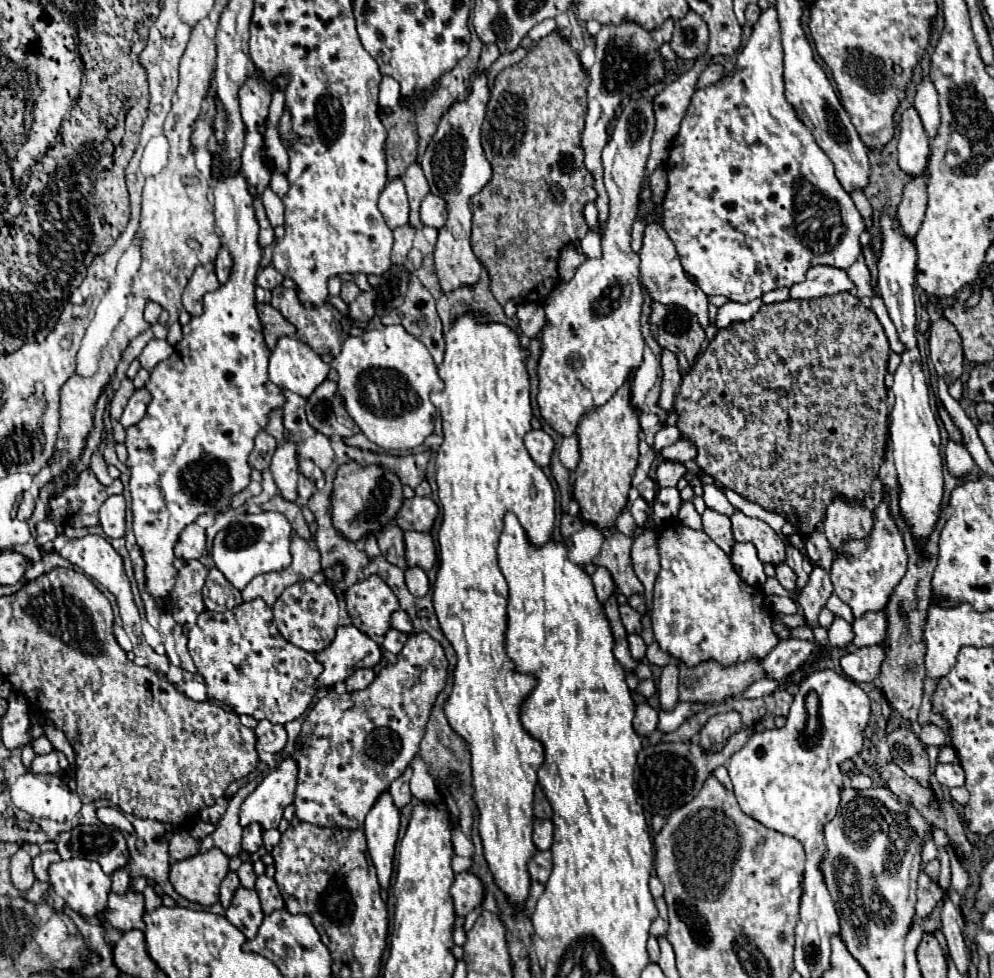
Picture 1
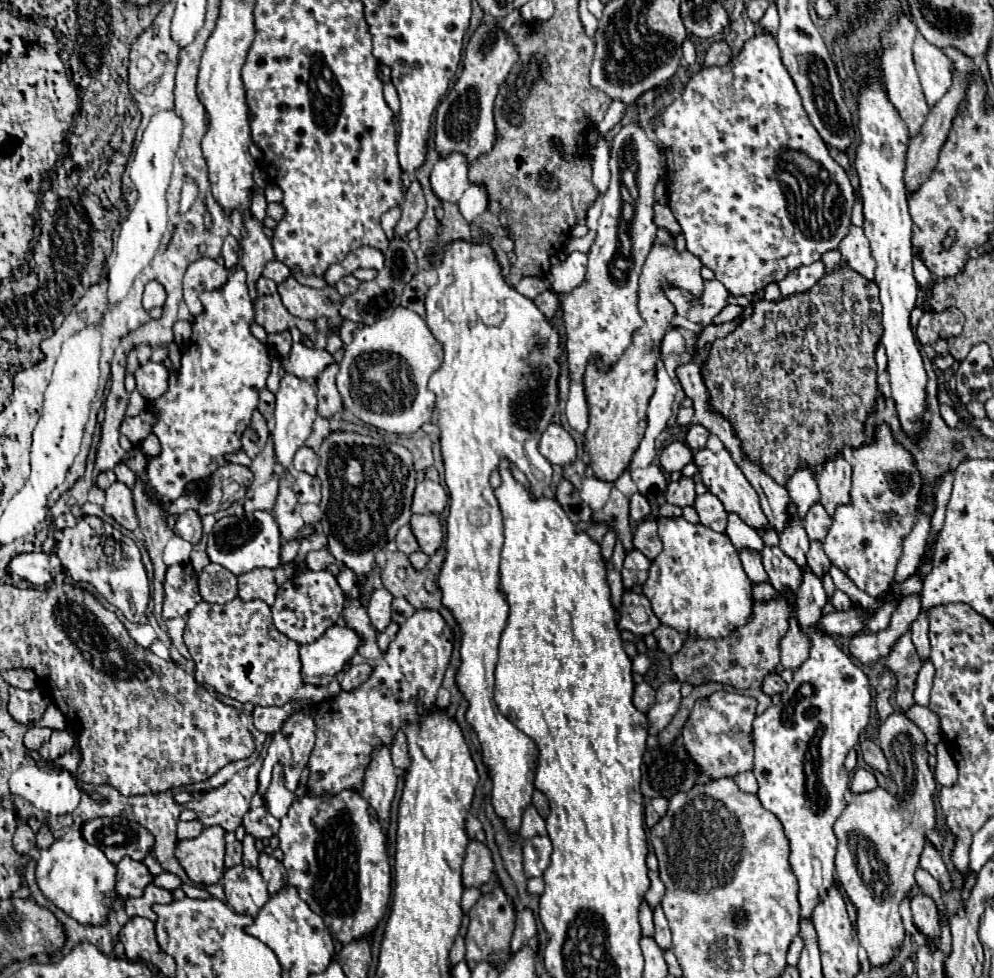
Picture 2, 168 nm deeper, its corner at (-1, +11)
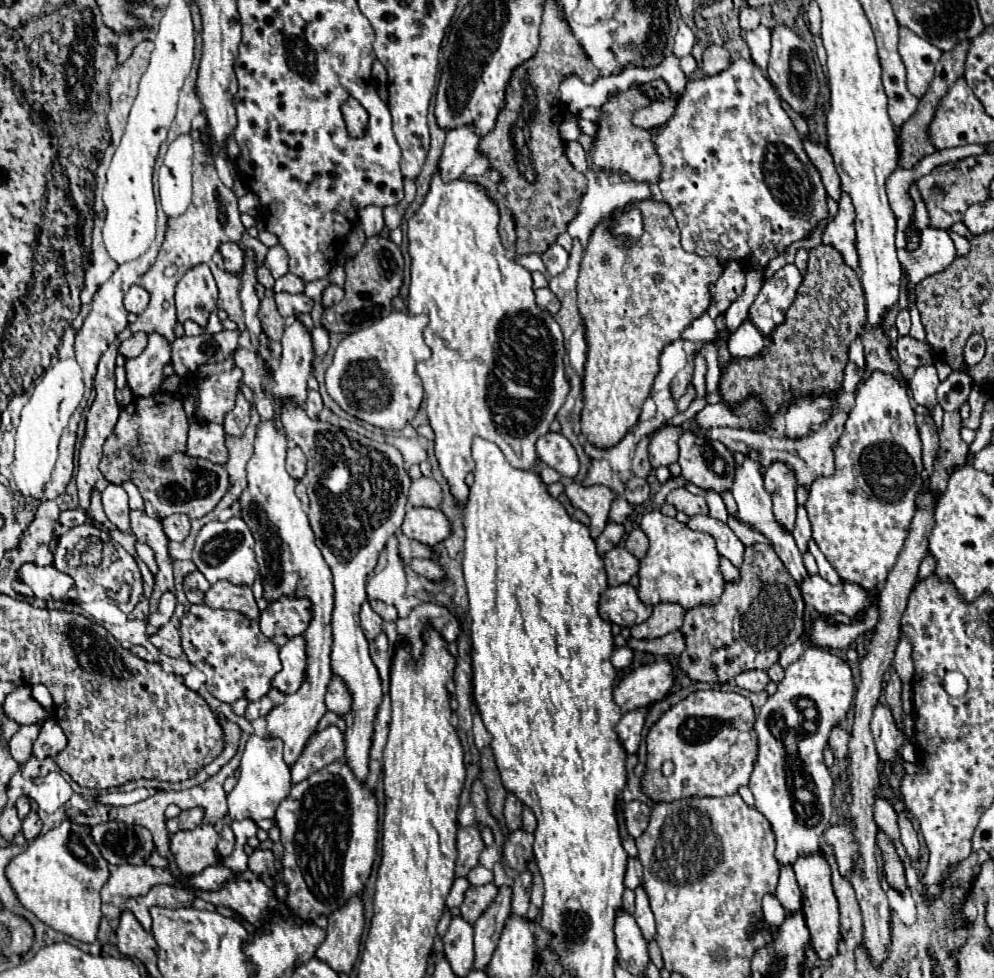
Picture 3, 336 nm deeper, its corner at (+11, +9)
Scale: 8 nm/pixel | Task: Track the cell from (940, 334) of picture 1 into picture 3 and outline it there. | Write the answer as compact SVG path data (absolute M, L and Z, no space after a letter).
M898 310L898 314L896 314L898 334L900 334L900 336L908 336L910 326L912 326L912 322L910 322L910 312L908 312L908 310Z

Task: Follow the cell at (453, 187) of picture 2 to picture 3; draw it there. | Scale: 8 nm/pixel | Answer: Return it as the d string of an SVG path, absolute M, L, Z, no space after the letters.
M466 124L460 128L448 130L444 152L442 152L442 158L438 162L438 168L440 168L444 182L456 180L464 174L466 166L478 154L478 142L480 142L480 136L476 134L474 124Z

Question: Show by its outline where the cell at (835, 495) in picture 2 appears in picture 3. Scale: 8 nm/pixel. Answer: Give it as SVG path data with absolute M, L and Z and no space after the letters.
M834 412L826 424L818 426L816 430L812 430L808 436L804 438L788 438L788 436L770 436L766 432L754 432L754 430L744 430L744 428L712 428L706 432L708 438L722 442L726 448L730 448L732 452L742 452L758 462L764 464L764 468L768 468L772 462L782 460L786 462L794 474L800 486L810 488L810 484L820 478L820 476L830 476L834 474L834 446L838 442L838 438L842 436L844 430L844 422L846 422L848 414L846 412Z

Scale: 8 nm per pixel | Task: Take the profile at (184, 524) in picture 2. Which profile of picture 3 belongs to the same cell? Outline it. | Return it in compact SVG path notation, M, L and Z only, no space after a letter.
M172 514L162 520L162 526L168 540L174 540L174 542L182 542L190 534L190 520L186 514Z

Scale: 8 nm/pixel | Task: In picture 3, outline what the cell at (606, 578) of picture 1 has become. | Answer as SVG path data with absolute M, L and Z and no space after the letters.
M574 480L566 484L566 494L570 496L576 508L584 510L590 516L590 534L592 538L598 538L604 526L608 524L608 510L616 494L608 486L602 484L584 486Z

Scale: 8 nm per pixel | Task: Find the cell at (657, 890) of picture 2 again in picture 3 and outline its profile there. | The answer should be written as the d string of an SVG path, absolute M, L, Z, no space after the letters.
M628 856L628 862L626 862L626 876L624 876L624 884L626 888L636 888L642 884L642 864L638 858L632 858Z

